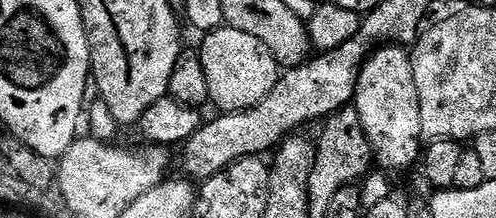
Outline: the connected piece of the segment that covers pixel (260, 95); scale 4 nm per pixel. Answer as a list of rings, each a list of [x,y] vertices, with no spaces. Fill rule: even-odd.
[[[222,27],[204,34],[202,41],[205,42],[199,45],[199,52],[210,88],[209,100],[213,105],[218,105],[221,113],[238,113],[267,99],[277,82],[279,66],[271,51],[267,51],[255,35]]]

